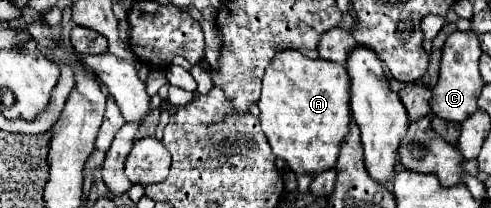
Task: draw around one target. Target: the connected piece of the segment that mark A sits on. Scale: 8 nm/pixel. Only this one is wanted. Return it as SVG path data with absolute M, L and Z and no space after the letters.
M283 50L273 56L269 62L265 76L263 76L263 88L261 98L257 102L261 114L261 128L267 136L267 142L273 150L273 154L287 162L287 166L297 174L311 174L315 176L319 170L333 168L339 156L339 144L349 132L349 74L343 66L331 64L323 58L311 60L295 50Z

